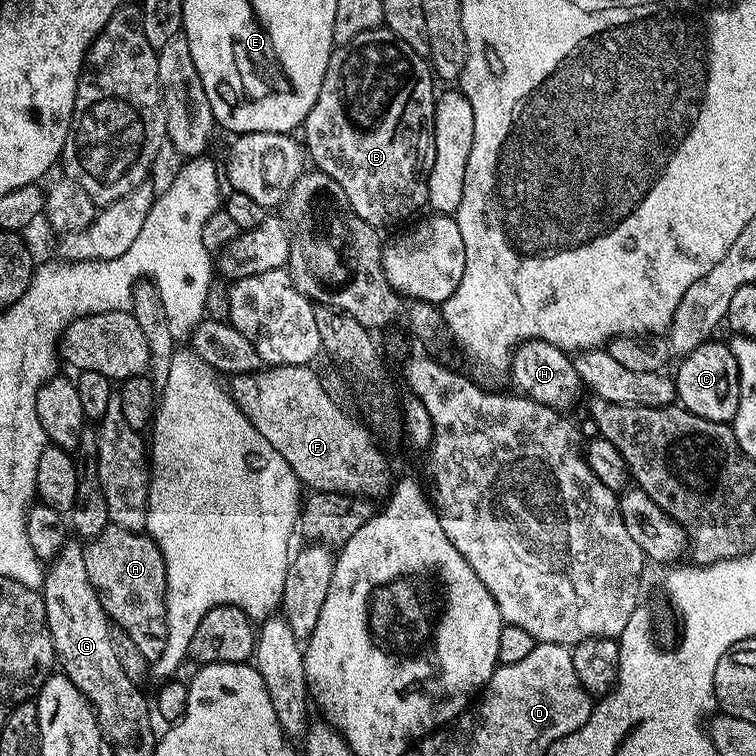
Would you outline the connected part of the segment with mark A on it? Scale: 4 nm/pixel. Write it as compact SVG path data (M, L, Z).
M109 526L103 534L96 537L84 549L86 570L90 574L90 582L104 608L104 614L111 623L117 624L130 636L131 641L141 650L142 657L151 662L159 658L162 650L166 650L166 562L162 550L143 531L131 532L125 528Z

